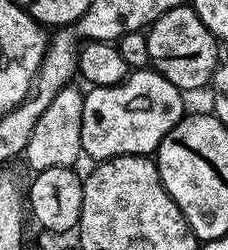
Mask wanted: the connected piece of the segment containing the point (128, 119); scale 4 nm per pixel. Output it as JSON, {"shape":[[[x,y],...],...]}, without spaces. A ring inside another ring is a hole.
{"shape":[[[151,68],[132,70],[123,82],[116,86],[93,86],[84,94],[82,104],[82,148],[83,157],[93,158],[93,163],[99,164],[108,158],[117,158],[127,154],[151,155],[159,150],[160,142],[172,129],[185,117],[185,95],[175,86],[170,84],[161,74]]]}

